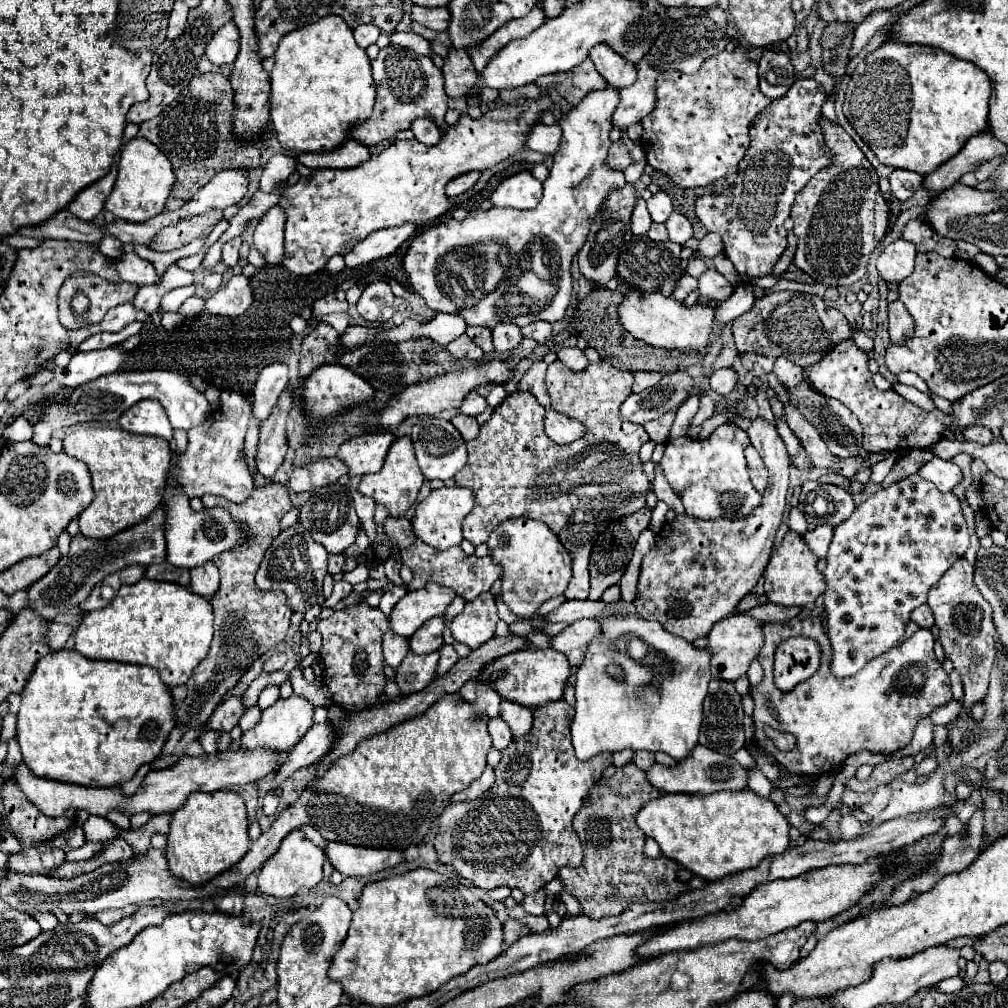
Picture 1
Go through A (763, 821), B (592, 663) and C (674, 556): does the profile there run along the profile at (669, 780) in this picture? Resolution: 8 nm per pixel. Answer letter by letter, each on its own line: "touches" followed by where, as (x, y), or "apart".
A: touches (704, 794)
B: touches (689, 754)
C: apart

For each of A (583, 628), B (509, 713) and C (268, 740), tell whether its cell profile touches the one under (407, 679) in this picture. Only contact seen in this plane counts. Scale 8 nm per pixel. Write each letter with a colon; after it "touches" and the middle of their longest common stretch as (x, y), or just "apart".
A: apart
B: apart
C: apart

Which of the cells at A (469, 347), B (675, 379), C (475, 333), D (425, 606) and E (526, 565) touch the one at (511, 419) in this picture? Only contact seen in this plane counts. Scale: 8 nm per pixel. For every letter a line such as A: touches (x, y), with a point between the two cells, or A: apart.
A: apart
B: touches (626, 419)
C: apart
D: apart
E: touches (550, 530)

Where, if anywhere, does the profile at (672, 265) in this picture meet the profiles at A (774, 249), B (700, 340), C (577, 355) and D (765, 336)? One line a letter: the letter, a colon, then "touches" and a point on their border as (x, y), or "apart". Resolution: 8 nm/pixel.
A: apart
B: touches (651, 290)
C: apart
D: apart

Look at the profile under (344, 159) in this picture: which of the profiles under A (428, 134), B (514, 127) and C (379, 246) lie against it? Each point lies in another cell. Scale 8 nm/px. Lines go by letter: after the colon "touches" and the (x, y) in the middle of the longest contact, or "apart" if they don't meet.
A: apart
B: touches (342, 168)
C: apart

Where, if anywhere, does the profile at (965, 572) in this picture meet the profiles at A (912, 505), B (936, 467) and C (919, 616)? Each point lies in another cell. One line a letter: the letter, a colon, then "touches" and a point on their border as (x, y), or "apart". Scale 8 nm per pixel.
A: touches (939, 578)
B: apart
C: touches (931, 613)

